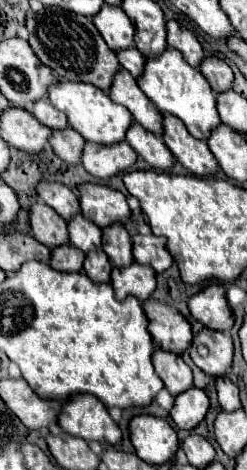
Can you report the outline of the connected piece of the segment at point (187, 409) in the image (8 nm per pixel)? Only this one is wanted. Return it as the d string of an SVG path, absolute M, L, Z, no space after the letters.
M192 386L192 388L188 388L188 392L174 396L174 408L172 408L170 416L178 428L192 430L204 420L208 408L210 408L210 402L208 402L208 396L204 394L204 390Z

